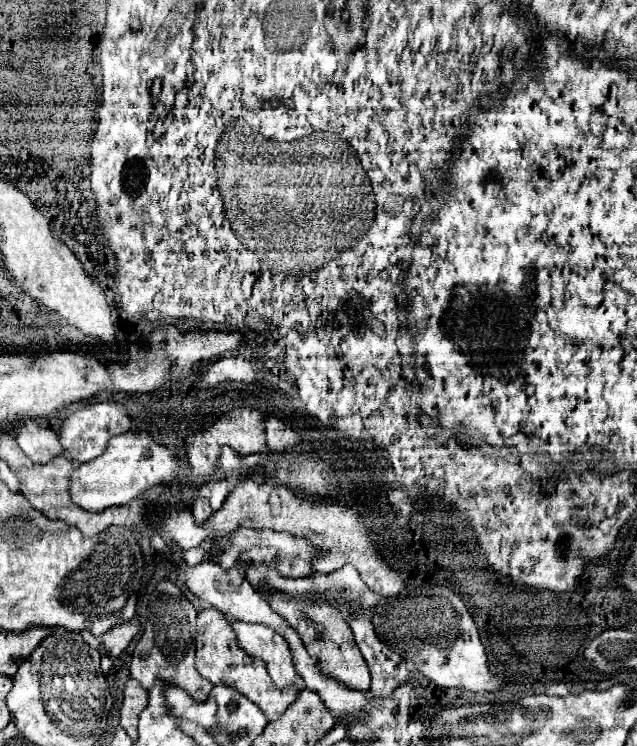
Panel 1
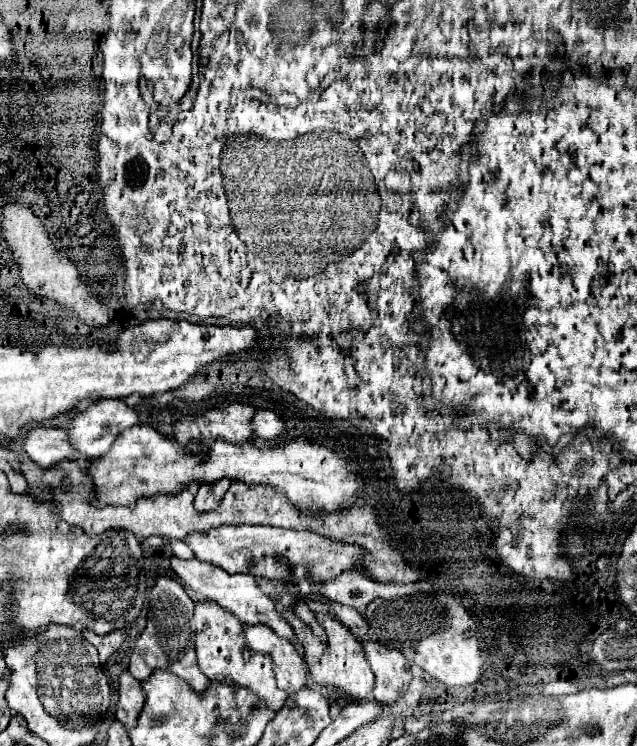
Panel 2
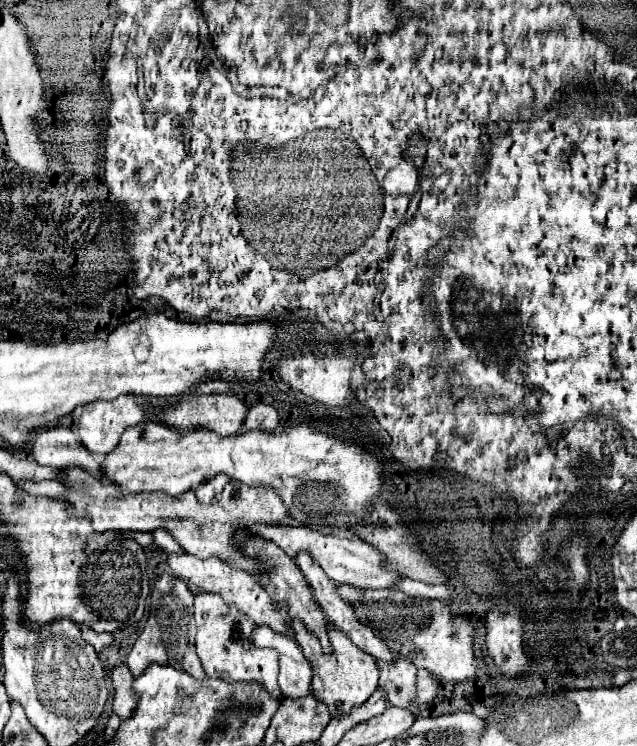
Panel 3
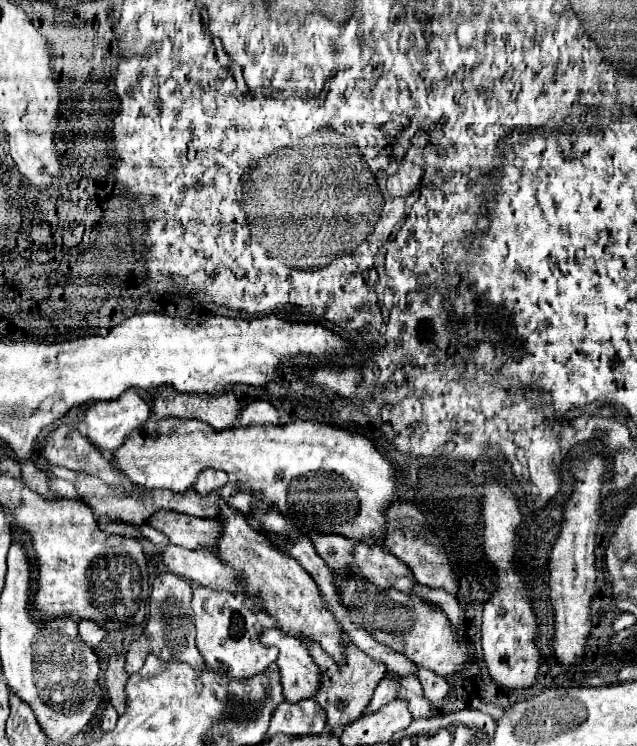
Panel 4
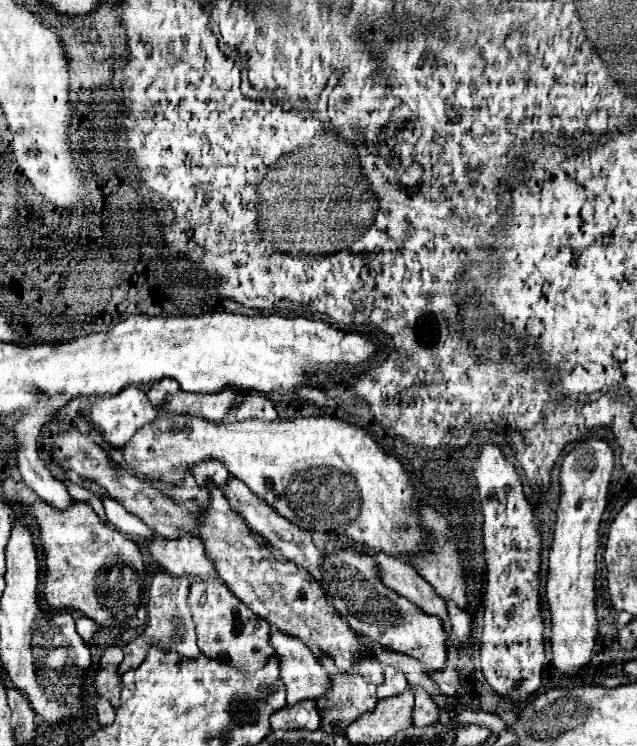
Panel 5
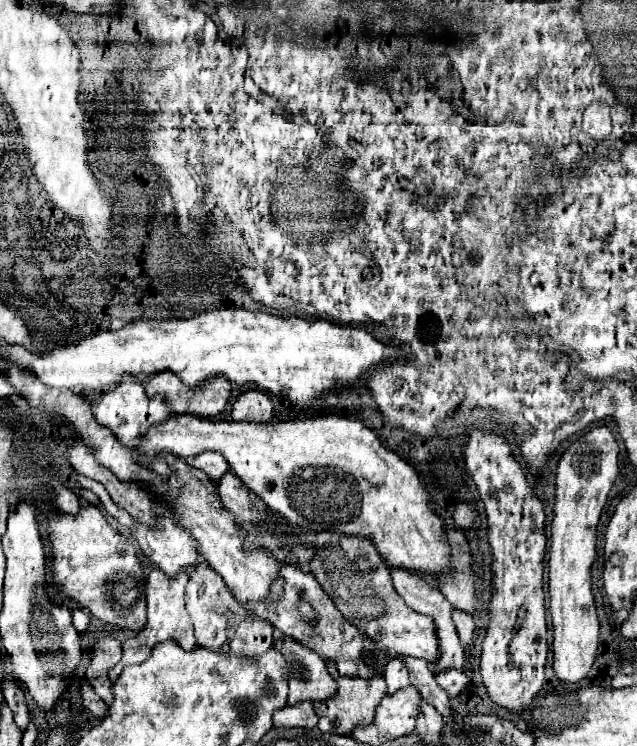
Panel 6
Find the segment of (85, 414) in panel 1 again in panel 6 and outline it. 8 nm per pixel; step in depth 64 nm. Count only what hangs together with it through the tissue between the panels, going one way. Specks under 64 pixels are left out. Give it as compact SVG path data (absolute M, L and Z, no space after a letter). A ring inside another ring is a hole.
M124 382L120 386L116 386L112 392L104 394L94 406L92 406L92 414L96 418L96 422L100 426L106 426L112 430L112 434L118 438L118 442L126 448L134 448L136 440L140 440L140 436L152 426L152 424L160 424L160 420L166 420L170 416L168 406L164 404L162 398L148 398L142 384L138 382Z

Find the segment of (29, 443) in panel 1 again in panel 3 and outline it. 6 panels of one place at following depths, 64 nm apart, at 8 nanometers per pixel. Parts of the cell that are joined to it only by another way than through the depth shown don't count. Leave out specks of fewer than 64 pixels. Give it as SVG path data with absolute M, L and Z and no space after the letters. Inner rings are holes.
M64 426L42 428L40 434L36 434L36 438L32 440L30 452L40 466L50 466L58 470L76 464L90 472L92 476L100 478L100 468L94 462L96 458L86 448L80 448L80 442L76 440L76 434L70 428Z

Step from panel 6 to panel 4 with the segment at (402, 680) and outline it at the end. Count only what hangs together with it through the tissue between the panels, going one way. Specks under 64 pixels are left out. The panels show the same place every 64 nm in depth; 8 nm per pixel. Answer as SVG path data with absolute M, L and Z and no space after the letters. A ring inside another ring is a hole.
M384 678L384 680L378 684L378 688L376 688L376 692L374 692L374 696L372 696L368 708L362 712L362 716L368 716L368 714L380 710L382 706L386 706L388 702L392 702L394 698L396 698L396 680Z

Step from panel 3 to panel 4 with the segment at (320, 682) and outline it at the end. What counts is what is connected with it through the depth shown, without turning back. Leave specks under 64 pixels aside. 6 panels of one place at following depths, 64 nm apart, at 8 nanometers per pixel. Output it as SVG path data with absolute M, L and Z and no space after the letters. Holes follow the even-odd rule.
M304 640L302 642L306 644L312 660L316 662L318 670L320 670L320 688L314 696L316 702L322 704L322 708L326 710L328 714L328 728L334 728L334 730L340 730L344 728L348 722L352 720L358 720L362 710L368 706L370 698L372 698L372 692L376 690L378 682L384 678L386 674L386 666L370 656L366 656L362 650L358 650L352 642L348 642L348 646L344 648L344 660L338 664L334 662L322 648L318 642L314 640Z

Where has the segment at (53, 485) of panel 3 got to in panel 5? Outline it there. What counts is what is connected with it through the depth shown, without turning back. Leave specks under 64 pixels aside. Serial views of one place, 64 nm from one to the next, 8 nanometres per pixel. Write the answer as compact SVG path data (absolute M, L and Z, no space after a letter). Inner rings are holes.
M64 480L64 486L66 486L66 490L68 490L70 498L74 498L76 502L86 502L86 504L90 504L92 508L96 508L96 514L102 518L102 522L106 522L106 514L104 514L104 508L102 508L102 502L100 502L100 498L96 498L92 492L84 490L82 486L78 486L78 484L72 484L70 480Z

